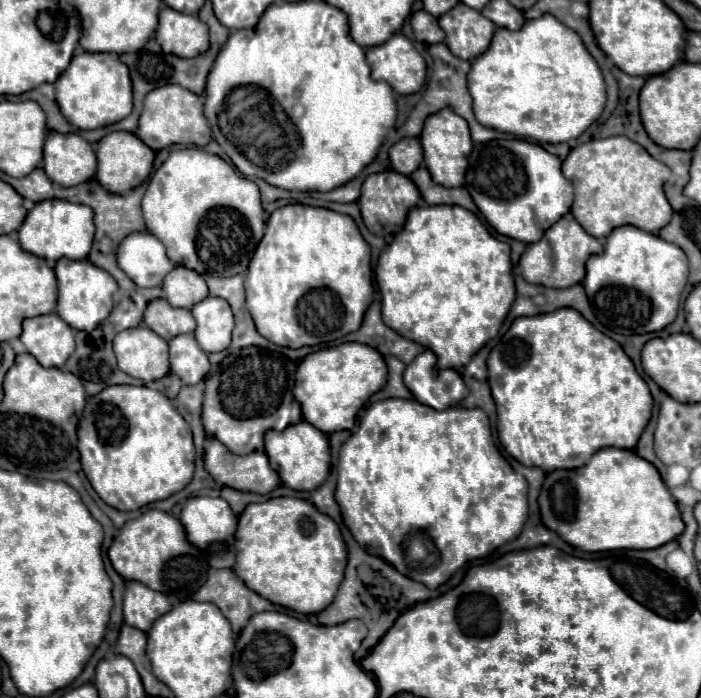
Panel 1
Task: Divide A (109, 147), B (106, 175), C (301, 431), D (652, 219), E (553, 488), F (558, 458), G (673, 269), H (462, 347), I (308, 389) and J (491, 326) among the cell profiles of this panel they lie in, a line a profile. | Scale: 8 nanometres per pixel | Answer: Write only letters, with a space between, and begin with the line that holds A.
A B
C
D
E
F
G
H J
I

